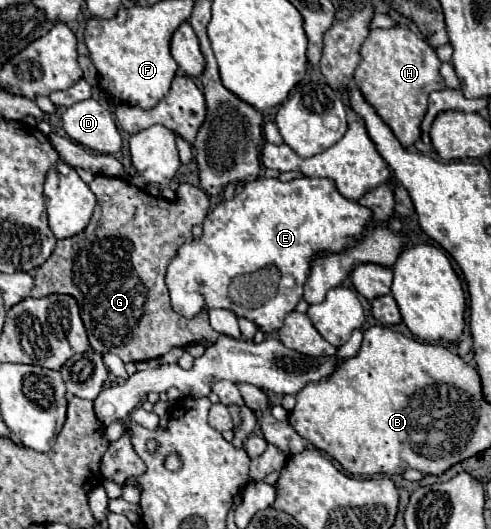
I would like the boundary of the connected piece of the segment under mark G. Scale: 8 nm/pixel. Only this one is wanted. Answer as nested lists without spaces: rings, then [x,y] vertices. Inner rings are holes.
[[[97,174],[91,180],[89,188],[97,196],[97,208],[93,212],[89,226],[81,234],[69,240],[57,242],[51,258],[35,270],[35,288],[31,290],[31,298],[65,294],[79,300],[77,306],[79,306],[91,348],[99,354],[105,354],[105,352],[117,354],[123,362],[141,362],[141,360],[159,358],[173,348],[199,344],[203,340],[207,340],[209,344],[215,344],[217,336],[221,334],[209,326],[207,314],[199,314],[195,320],[177,316],[169,304],[167,286],[165,286],[165,292],[157,290],[157,280],[159,284],[165,284],[165,268],[169,260],[175,256],[177,246],[181,246],[183,242],[189,242],[191,228],[205,220],[207,210],[211,206],[209,194],[197,186],[187,184],[187,194],[179,192],[177,200],[171,202],[169,206],[169,202],[149,196],[141,188],[129,184],[127,180],[107,178],[103,174]]]

